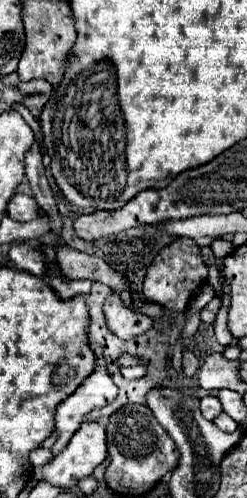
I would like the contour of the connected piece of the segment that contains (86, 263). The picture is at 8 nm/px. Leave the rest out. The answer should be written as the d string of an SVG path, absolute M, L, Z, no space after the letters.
M54 245L52 249L56 255L56 263L60 265L66 277L102 281L130 305L130 291L126 283L122 281L120 273L116 273L108 263L104 263L104 259L100 259L98 255L82 253L68 245Z

